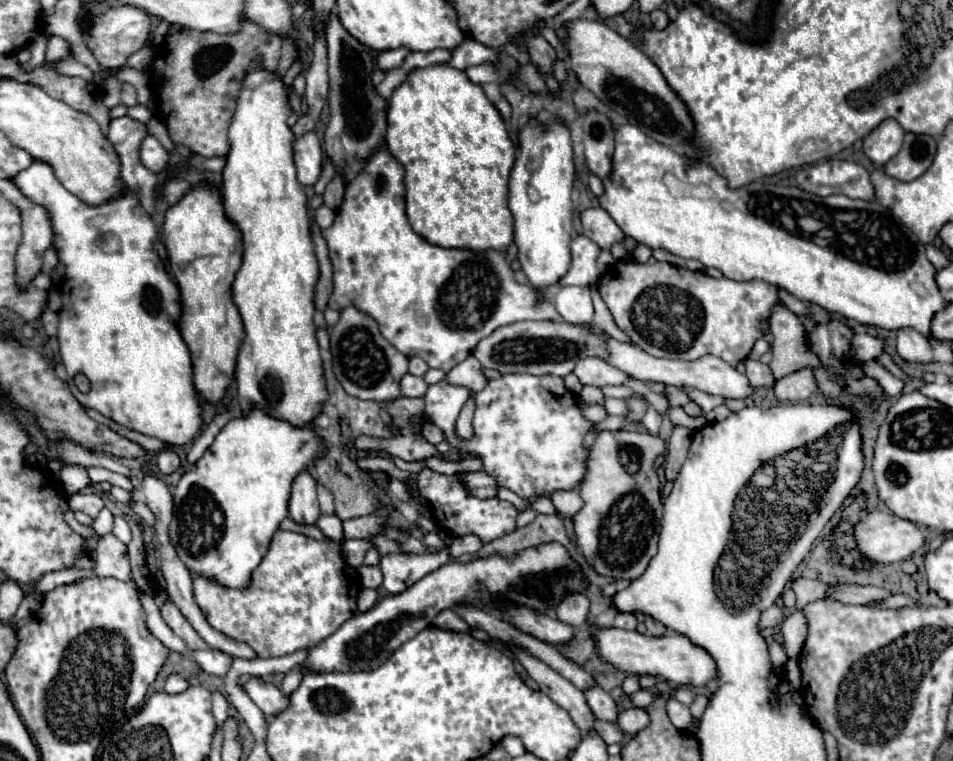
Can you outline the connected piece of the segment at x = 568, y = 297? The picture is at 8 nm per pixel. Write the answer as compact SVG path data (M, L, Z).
M560 287L554 297L554 307L568 323L592 323L594 305L588 287Z

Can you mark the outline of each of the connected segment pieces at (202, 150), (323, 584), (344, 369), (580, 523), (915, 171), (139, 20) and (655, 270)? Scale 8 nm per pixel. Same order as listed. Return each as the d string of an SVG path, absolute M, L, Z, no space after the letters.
M244 19L240 33L234 35L170 25L164 45L166 53L160 57L156 53L152 65L158 85L158 101L162 103L156 107L156 117L168 127L174 143L186 145L200 157L226 157L230 151L228 127L234 117L242 81L254 67L262 67L270 73L278 69L282 39Z
M276 531L266 557L252 573L252 585L248 589L222 589L220 585L214 585L214 581L206 581L204 577L194 579L194 597L208 623L216 631L230 635L236 641L248 643L258 657L282 657L298 649L316 647L320 641L330 637L344 621L358 613L358 591L360 575L356 573L356 569L350 569L342 561L342 557L338 557L338 543L330 539L314 541L294 531Z
M346 307L340 311L340 321L330 327L330 351L334 357L334 373L346 393L358 399L390 403L400 397L400 379L408 373L408 357L398 353L380 333L378 325L366 313Z
M628 429L602 431L590 447L588 475L580 485L584 507L574 515L574 533L584 557L600 575L638 579L656 555L662 495L654 461L664 449L660 437Z
M906 133L902 149L886 165L884 173L898 181L914 181L932 165L936 155L936 139L930 135Z
M122 5L122 7L112 7L104 15L92 19L92 27L88 29L88 49L96 55L98 63L102 67L110 69L120 69L126 65L126 59L144 47L148 43L150 35L150 17L146 11L132 7L132 5Z
M622 259L606 269L598 281L598 291L602 291L604 303L610 309L616 325L646 353L666 359L694 361L704 355L714 355L736 367L748 357L754 347L754 341L760 339L762 323L770 319L770 313L780 305L778 287L764 281L732 281L726 277L714 279L706 273L688 271L670 263L636 263L632 259Z

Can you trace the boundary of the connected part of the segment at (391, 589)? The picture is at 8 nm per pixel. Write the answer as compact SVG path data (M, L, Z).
M448 551L430 553L390 553L380 559L380 569L384 573L384 587L388 593L402 593L424 575L436 571L450 561Z

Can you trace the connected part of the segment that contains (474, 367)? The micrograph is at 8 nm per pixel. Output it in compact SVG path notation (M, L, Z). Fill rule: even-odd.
M470 355L466 361L458 363L452 371L448 371L446 381L450 381L452 385L462 385L462 387L470 389L472 393L476 393L478 389L482 389L482 385L486 385L482 365L478 363L478 359L474 355Z

